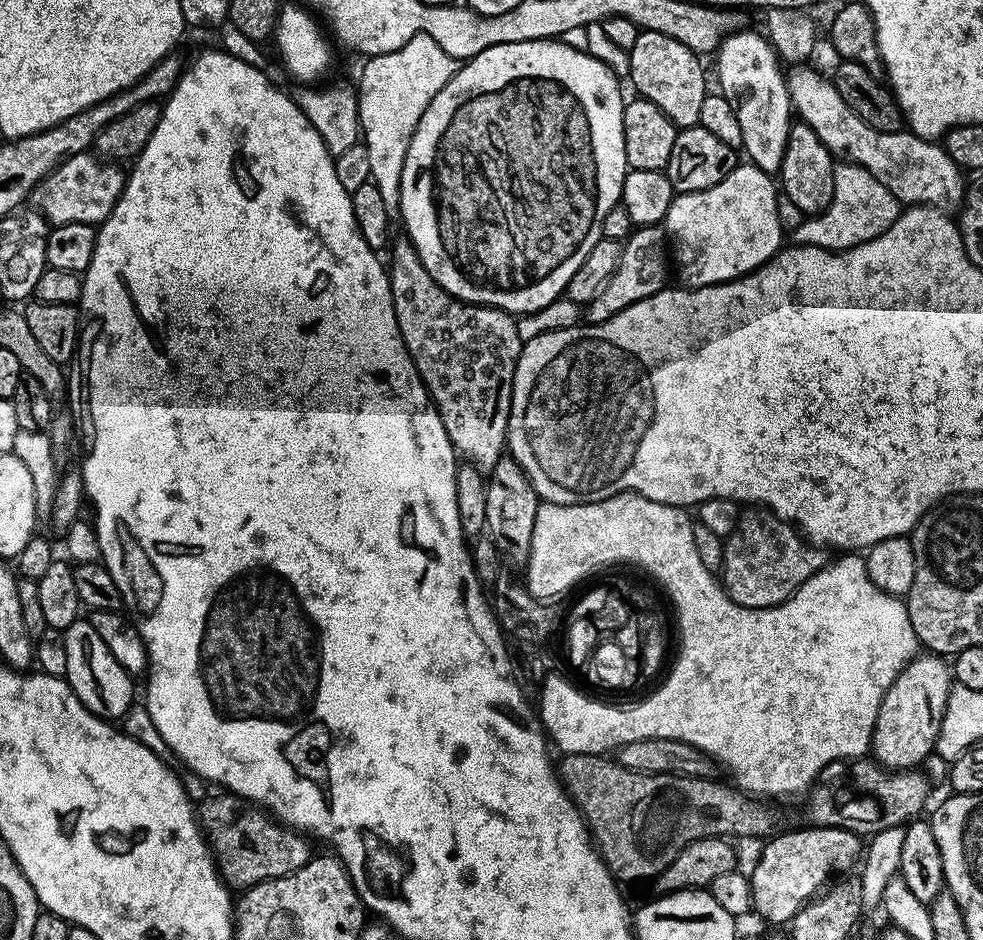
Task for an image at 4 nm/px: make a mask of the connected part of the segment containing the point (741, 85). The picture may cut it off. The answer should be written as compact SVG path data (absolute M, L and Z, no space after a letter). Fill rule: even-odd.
M741 30L727 36L714 53L716 80L720 83L719 95L734 106L742 129L742 152L755 168L769 174L779 173L782 154L786 154L786 142L794 123L792 100L788 96L785 73L780 73L781 61L769 43L767 35Z

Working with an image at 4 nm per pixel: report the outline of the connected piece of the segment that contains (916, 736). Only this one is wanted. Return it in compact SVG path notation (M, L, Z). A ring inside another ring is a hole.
M920 654L911 660L898 678L894 678L880 703L870 749L876 763L889 770L912 770L920 766L931 752L933 755L953 687L952 670L947 659L935 654Z

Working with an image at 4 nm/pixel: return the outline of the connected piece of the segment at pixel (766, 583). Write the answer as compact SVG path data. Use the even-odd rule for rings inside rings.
M759 506L741 511L738 526L724 540L722 587L743 608L773 608L789 600L818 570L826 566L825 549L808 543L797 529Z

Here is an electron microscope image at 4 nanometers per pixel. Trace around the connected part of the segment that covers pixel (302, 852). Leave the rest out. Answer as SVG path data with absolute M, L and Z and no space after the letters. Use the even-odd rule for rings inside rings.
M235 794L220 795L224 796L209 795L199 801L198 819L212 855L216 858L216 867L229 889L247 890L255 884L288 876L294 870L306 866L312 859L314 849L308 845L307 835L277 822L265 809L251 800Z

